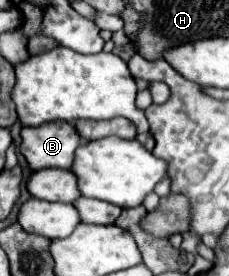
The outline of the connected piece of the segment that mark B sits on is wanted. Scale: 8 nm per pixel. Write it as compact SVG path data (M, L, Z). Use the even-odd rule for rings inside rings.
M48 122L36 128L22 128L20 152L28 160L30 170L72 168L74 152L80 144L74 124Z

